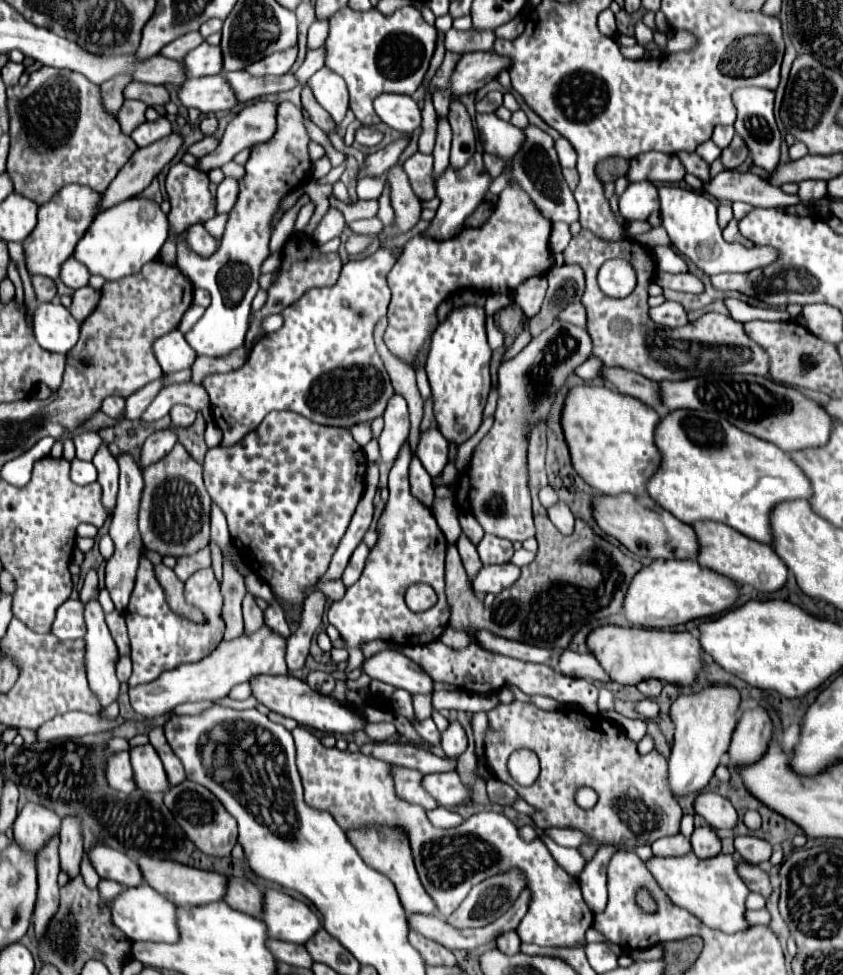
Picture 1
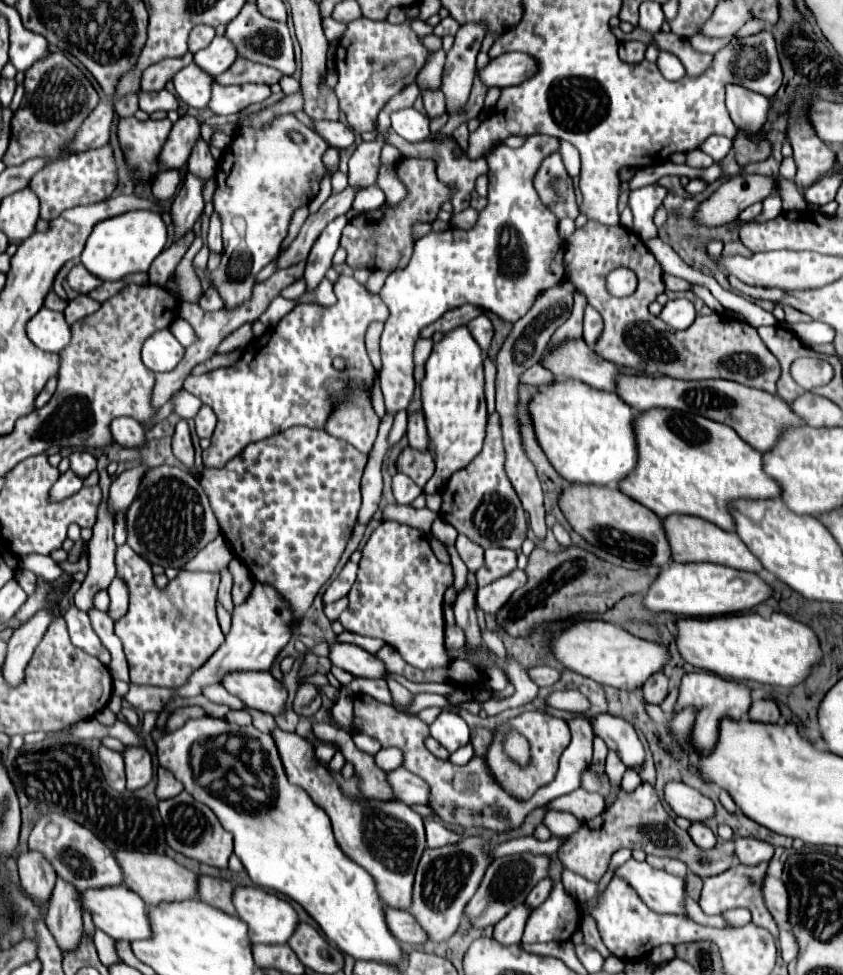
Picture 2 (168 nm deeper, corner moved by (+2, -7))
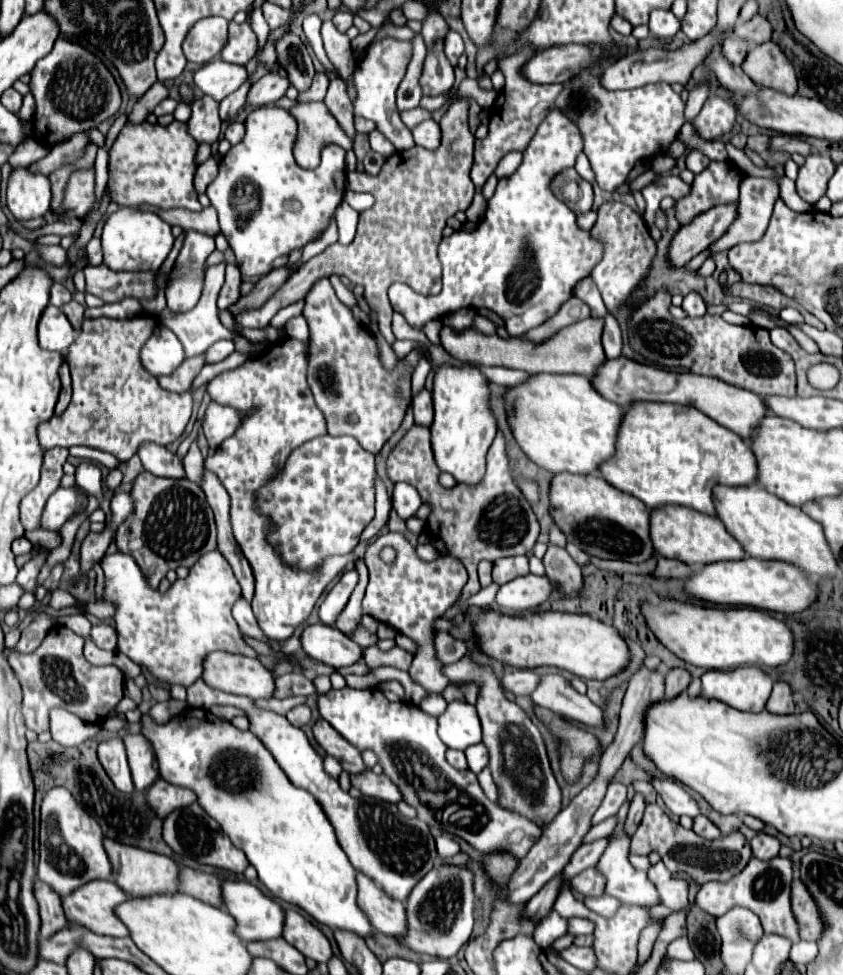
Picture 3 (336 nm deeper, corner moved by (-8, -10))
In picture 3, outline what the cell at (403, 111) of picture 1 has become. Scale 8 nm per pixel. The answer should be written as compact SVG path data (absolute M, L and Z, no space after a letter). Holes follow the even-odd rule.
M434 120L422 122L420 126L416 126L412 130L412 134L414 134L414 142L428 150L438 148L438 144L440 144L440 126Z

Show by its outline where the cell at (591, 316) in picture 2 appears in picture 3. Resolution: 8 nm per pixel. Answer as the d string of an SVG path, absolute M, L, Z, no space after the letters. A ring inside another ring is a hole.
M608 314L606 316L606 326L604 326L604 334L602 334L602 344L604 344L604 352L608 358L618 358L622 354L622 328L618 324L618 320Z

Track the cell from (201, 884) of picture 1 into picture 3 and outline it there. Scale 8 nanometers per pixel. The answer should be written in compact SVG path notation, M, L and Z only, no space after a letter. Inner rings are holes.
M104 838L104 850L110 856L110 864L114 868L112 880L128 894L128 896L152 896L164 892L178 892L178 864L162 854L146 852L142 848L130 848L126 844L118 844L116 840Z

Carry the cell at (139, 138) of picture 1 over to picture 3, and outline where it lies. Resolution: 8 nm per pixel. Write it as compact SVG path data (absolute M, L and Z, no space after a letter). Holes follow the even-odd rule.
M174 120L168 126L142 122L138 126L124 126L114 146L110 148L108 162L108 198L110 202L126 208L138 208L150 204L154 208L186 208L202 210L198 194L192 186L196 172L194 138L186 132L186 124Z

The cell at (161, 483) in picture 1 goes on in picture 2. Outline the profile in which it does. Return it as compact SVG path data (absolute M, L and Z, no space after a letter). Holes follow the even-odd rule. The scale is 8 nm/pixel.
M160 465L154 469L148 469L136 499L132 501L132 505L128 507L128 545L146 561L150 561L152 565L158 563L162 567L176 567L182 569L182 565L186 565L202 547L206 547L210 541L214 541L220 535L220 527L218 521L210 509L208 497L204 493L204 489L200 487L198 479L180 469L180 467L172 467L172 465Z

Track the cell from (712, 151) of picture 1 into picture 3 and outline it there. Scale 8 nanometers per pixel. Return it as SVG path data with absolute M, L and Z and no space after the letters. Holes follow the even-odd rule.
M692 150L692 152L686 156L686 168L688 168L690 172L694 172L694 174L700 174L708 164L710 164L710 158L702 156L702 152L698 152L698 150Z

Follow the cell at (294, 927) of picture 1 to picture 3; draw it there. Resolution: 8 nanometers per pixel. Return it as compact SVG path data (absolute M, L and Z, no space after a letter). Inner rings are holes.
M224 880L222 882L222 902L226 912L236 920L236 936L242 940L272 940L282 936L284 910L272 898L264 896L256 886L242 880Z

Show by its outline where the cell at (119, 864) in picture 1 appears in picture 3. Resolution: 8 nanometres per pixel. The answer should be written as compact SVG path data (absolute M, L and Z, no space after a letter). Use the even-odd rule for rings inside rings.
M52 788L42 800L38 878L60 896L66 896L90 880L108 880L110 876L112 866L102 846L100 824L86 814L66 788Z

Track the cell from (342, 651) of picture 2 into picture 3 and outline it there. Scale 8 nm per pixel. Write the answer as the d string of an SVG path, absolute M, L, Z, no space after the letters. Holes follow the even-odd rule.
M306 626L300 636L300 644L310 658L320 660L332 668L350 666L362 660L362 648L334 626Z

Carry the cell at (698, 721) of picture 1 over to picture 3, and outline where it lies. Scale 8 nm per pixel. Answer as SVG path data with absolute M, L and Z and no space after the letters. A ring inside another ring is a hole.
M734 668L730 672L708 670L702 674L702 696L728 702L746 712L762 712L772 692L772 678L762 668Z

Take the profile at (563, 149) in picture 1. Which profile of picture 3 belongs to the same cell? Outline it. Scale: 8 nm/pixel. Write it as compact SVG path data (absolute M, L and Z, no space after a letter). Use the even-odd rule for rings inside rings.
M580 154L578 160L576 160L576 172L578 172L584 180L588 180L590 184L594 184L594 172L592 172L590 162L588 162L588 158L586 158L584 154Z

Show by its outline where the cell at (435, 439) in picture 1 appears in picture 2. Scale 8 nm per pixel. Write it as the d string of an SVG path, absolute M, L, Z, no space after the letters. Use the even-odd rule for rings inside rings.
M414 411L408 417L408 441L410 441L412 449L430 451L430 439L428 439L428 431L426 431L422 411Z

